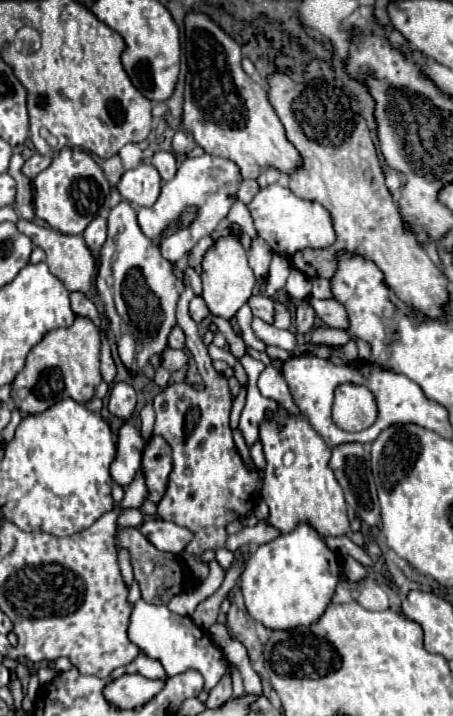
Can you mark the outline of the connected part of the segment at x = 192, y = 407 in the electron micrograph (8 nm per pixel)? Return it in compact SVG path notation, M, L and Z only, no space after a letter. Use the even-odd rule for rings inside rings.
M185 287L177 305L177 323L187 337L187 349L193 353L199 373L203 373L205 387L185 397L185 413L173 413L173 393L165 393L163 389L153 403L157 415L153 435L161 435L173 449L173 469L169 473L167 491L157 503L157 515L165 521L187 527L193 533L193 539L185 551L199 557L207 549L223 549L227 541L227 523L243 519L253 511L253 497L257 483L263 479L263 471L247 469L233 443L229 427L233 395L225 375L213 369L207 347L197 333L197 323L189 315L189 301L193 297L193 289Z

